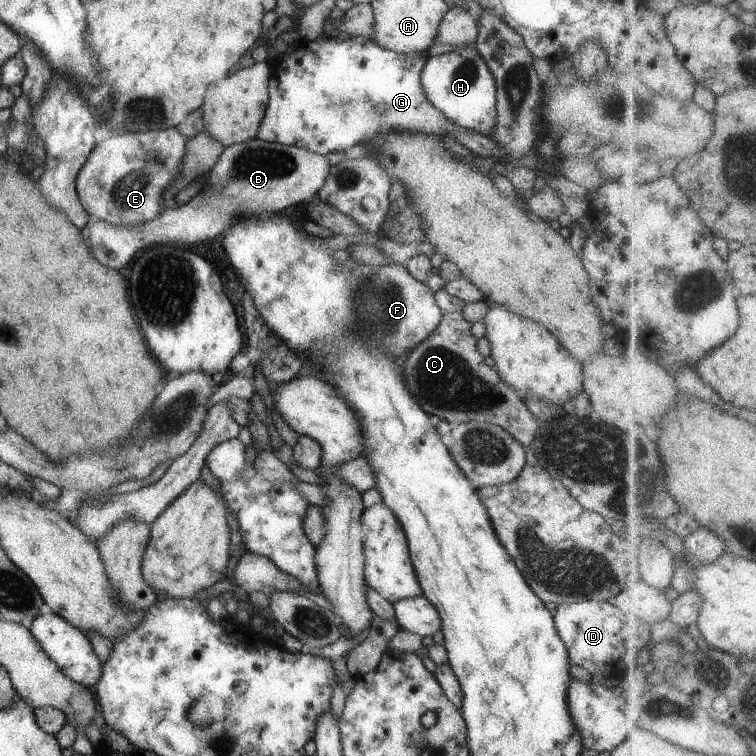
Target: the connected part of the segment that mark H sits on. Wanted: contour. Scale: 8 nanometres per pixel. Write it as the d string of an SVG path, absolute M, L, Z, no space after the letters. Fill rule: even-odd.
M458 47L451 52L428 56L421 70L421 85L431 105L462 129L489 136L496 124L496 81L481 54L471 47Z

